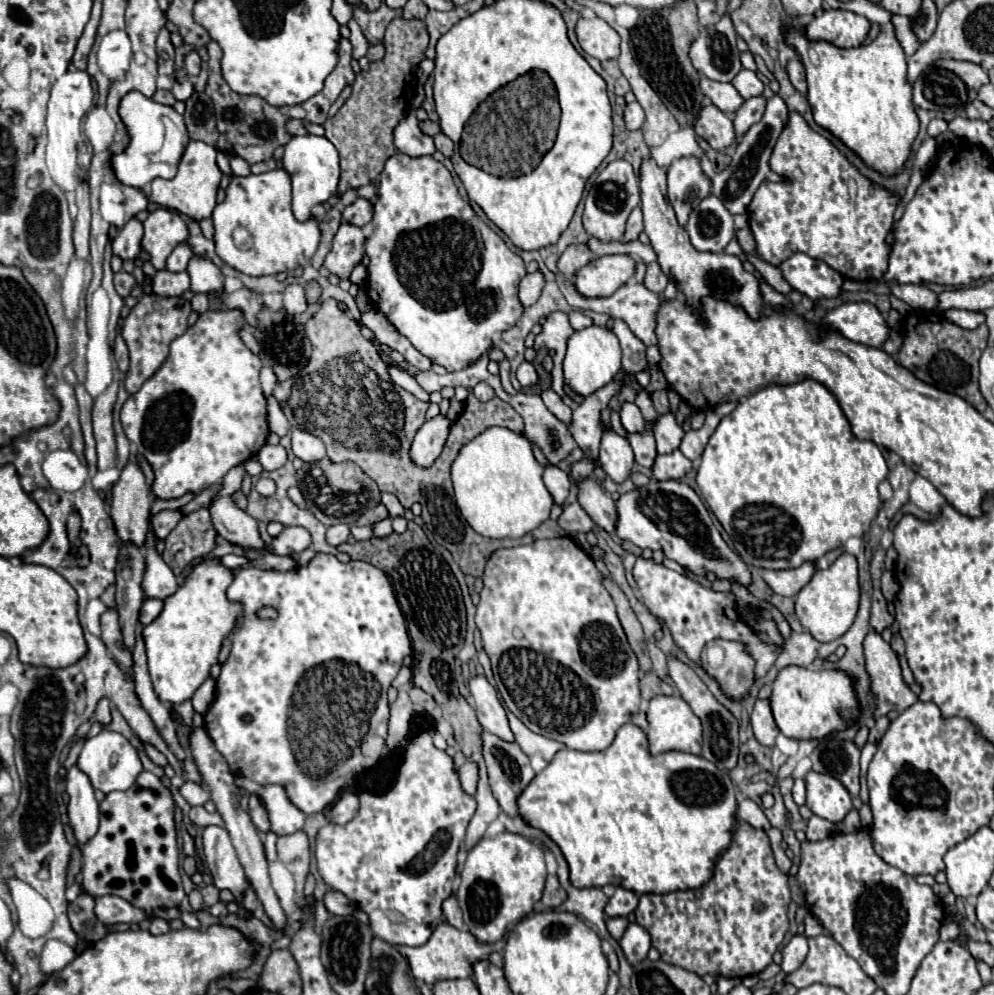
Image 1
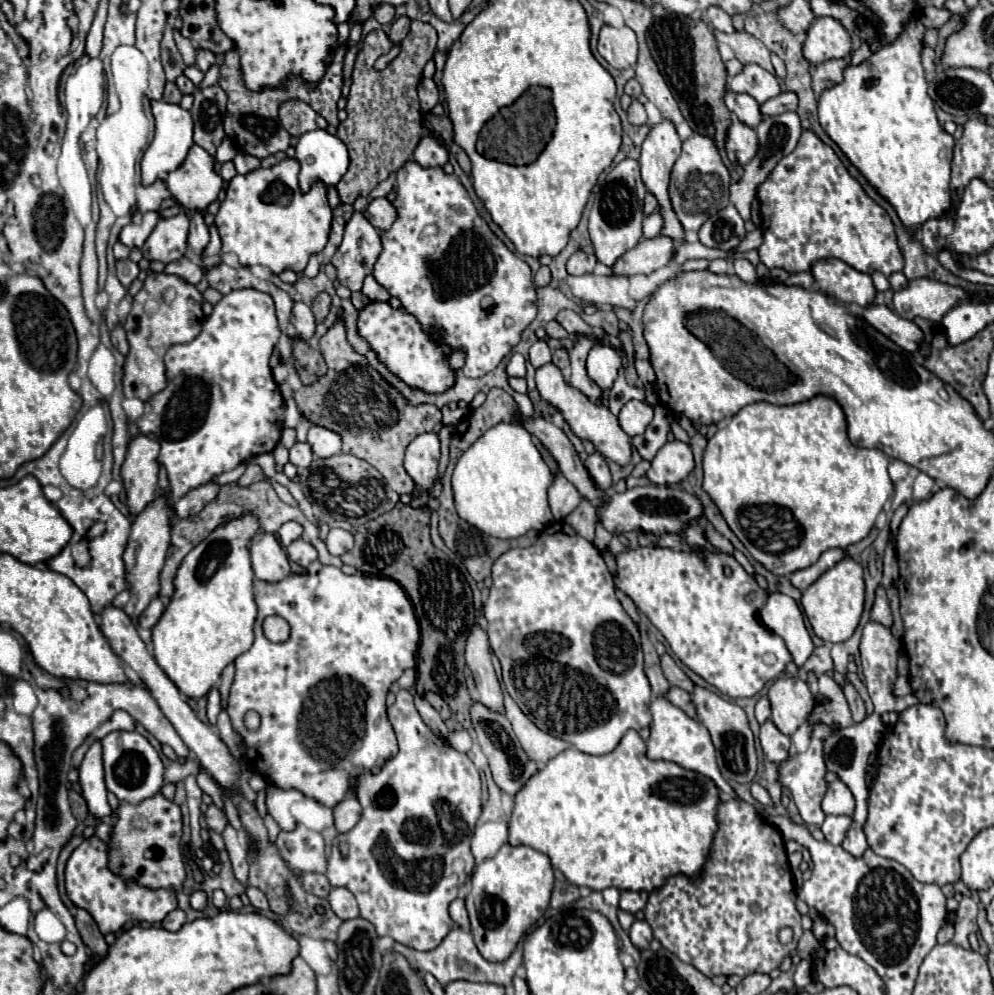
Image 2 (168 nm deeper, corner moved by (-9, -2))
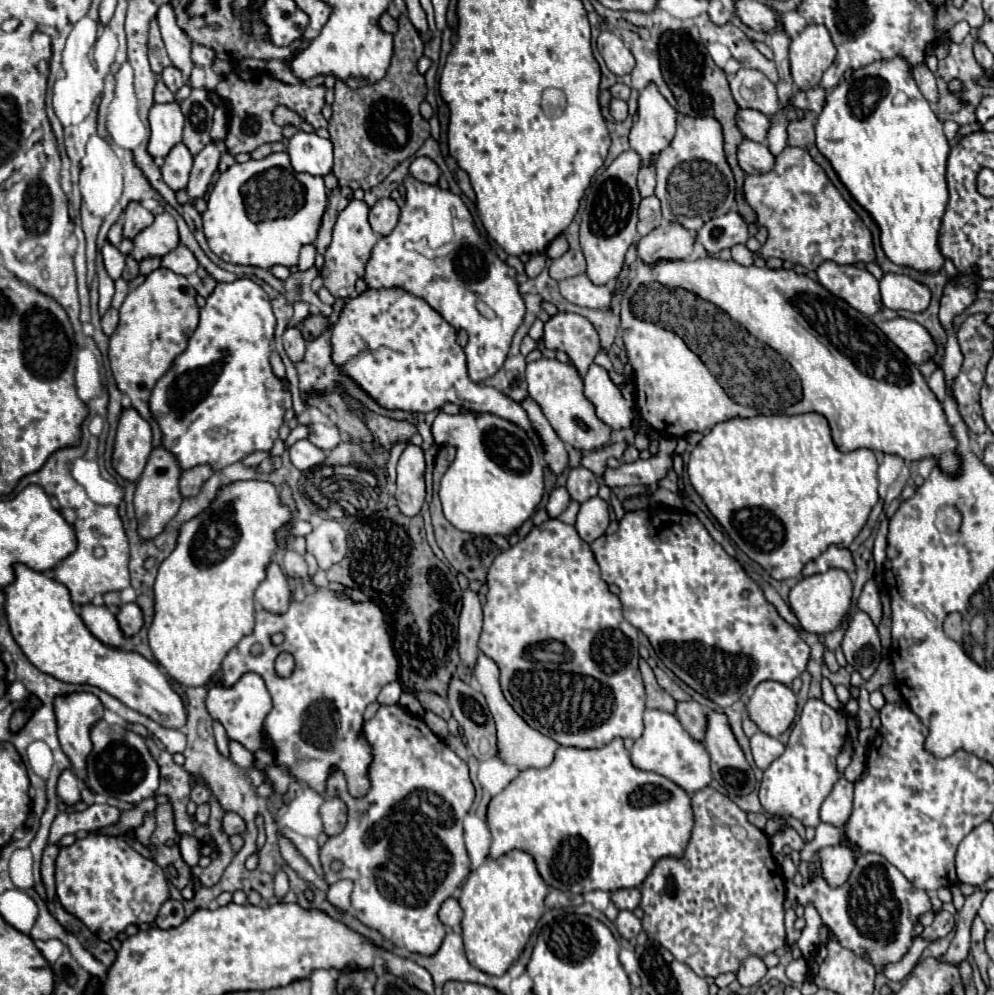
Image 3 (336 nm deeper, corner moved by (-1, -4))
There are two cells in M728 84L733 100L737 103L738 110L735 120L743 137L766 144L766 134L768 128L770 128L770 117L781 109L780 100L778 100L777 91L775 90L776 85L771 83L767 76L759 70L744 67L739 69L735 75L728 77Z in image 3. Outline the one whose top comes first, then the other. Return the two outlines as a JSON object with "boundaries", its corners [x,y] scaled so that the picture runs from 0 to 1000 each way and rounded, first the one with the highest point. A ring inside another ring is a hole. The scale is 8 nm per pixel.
{"boundaries":[[[[746,67],[732,77],[732,84],[742,109],[764,111],[774,118],[786,110],[781,85],[764,70]]],[[[742,109],[739,121],[748,139],[771,145],[771,135],[775,129],[774,117],[764,111]]]]}

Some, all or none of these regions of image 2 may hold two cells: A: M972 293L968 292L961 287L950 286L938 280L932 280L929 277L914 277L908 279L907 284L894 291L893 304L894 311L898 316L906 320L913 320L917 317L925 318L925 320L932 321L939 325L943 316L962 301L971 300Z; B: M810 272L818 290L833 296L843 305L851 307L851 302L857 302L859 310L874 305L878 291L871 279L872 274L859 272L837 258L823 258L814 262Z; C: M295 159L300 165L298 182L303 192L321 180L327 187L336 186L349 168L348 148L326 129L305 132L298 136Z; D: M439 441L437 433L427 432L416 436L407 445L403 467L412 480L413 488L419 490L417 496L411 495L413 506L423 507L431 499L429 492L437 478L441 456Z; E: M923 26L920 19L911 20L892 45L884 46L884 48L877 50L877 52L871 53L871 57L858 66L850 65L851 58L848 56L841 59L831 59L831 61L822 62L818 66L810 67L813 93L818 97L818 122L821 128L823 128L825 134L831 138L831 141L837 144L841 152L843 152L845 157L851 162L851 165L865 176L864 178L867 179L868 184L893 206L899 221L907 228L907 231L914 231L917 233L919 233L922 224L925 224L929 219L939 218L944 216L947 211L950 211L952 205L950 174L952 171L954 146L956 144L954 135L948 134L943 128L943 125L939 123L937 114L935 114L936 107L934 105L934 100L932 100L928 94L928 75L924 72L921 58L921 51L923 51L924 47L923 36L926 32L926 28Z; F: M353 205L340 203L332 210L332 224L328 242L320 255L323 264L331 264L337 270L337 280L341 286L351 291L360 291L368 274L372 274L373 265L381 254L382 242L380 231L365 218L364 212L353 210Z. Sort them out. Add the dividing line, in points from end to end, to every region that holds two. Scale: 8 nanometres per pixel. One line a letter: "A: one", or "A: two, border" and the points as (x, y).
A: one
B: one
C: one
D: one
E: two, border (850, 65), (843, 71), (842, 79), (828, 87), (819, 97)
F: two, border (354, 212), (344, 225), (341, 241), (332, 255), (331, 261)

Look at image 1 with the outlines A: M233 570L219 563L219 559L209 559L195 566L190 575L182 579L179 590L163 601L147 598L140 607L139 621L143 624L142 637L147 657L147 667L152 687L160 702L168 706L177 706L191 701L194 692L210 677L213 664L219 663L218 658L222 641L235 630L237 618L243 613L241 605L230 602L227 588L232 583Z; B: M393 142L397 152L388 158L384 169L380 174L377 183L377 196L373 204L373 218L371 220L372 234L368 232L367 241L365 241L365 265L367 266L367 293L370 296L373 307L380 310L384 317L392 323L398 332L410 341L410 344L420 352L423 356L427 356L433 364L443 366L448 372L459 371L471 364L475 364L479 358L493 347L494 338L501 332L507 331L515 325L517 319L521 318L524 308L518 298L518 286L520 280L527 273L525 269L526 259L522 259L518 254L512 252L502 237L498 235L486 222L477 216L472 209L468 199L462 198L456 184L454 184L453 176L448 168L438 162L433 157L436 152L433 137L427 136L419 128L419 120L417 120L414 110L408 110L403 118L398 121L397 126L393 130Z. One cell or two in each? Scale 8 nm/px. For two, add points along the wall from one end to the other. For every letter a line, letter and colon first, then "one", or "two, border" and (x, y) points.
A: two, border (163, 600), (161, 612), (144, 626)
B: two, border (397, 151), (399, 150), (413, 156), (426, 154), (432, 156)

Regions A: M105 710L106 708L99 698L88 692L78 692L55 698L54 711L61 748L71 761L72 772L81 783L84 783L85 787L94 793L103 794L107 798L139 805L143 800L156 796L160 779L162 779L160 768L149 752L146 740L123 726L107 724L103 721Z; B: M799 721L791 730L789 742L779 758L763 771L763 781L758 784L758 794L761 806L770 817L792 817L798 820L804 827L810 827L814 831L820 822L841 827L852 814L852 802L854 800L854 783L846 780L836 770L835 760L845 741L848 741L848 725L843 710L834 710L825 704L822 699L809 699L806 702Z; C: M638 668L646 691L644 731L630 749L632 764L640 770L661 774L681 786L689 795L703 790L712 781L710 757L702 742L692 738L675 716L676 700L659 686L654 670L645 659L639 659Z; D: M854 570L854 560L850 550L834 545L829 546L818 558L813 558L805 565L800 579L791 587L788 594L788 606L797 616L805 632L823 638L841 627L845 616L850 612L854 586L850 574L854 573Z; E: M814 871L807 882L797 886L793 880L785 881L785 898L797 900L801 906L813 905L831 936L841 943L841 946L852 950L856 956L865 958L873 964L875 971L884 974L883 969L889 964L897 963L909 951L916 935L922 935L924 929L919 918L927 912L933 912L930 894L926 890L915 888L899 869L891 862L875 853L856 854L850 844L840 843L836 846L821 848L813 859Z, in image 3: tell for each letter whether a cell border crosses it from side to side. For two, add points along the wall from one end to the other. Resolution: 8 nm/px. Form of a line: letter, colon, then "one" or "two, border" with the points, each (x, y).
A: two, border (102, 721), (98, 721), (90, 730), (92, 748), (85, 759), (84, 782)
B: two, border (840, 775), (820, 804), (819, 819), (821, 821)
C: two, border (646, 708), (657, 708), (674, 713)
D: two, border (850, 573), (844, 569), (833, 567), (800, 579)
E: two, border (857, 854), (855, 863), (846, 879), (839, 885), (833, 886), (822, 876), (817, 856)

